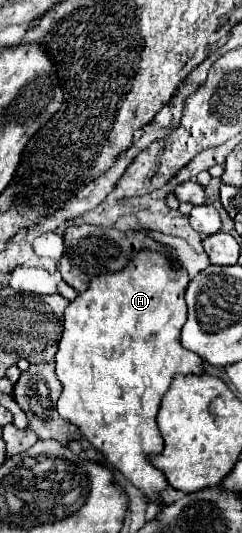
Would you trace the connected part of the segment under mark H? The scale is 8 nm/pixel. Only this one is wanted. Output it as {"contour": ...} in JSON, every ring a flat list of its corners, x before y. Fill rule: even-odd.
{"contour":[[143,251,141,255,135,255,133,257,133,263,129,263,129,267,125,267,125,271,119,271,119,273,109,273,109,275,101,275,97,279,93,279,93,283,89,285,89,289,85,293,79,293,77,299,73,303,69,303,69,307,65,309,65,323,63,323,63,337,61,337,61,343,59,343,59,351,55,355,55,363,57,363,57,377,63,385,63,393,57,401,57,411,59,415,77,425,79,431,87,437,87,441,103,453,105,461,115,467,119,473,123,473,123,477,127,481,131,481,143,495,145,495,145,501,151,505,157,505,157,515,167,507,163,501,161,501,161,493,169,487,167,485,167,479,165,479,165,473,163,471,157,471,157,467,149,461,155,453,161,453,163,449,163,437,157,429,157,423,155,423,155,417,157,417,157,411,161,407,161,399,163,395,169,391,171,387,171,381,175,375,203,375,203,359,191,351,187,351,181,341,179,341,179,333,181,333,181,327,185,325,187,321,187,305,185,305,185,291,187,291,187,285,189,285,189,277,187,277,187,271,183,267,173,267,173,263,169,263,169,259,165,259,163,255,157,255,155,251]]}

